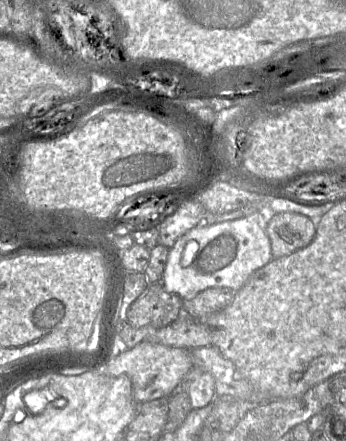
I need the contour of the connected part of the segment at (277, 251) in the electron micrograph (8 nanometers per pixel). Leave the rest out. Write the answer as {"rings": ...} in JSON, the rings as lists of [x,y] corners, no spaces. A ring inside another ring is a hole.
{"rings":[[[282,212],[270,217],[266,232],[273,258],[280,258],[309,245],[315,237],[316,225],[305,215]]]}

